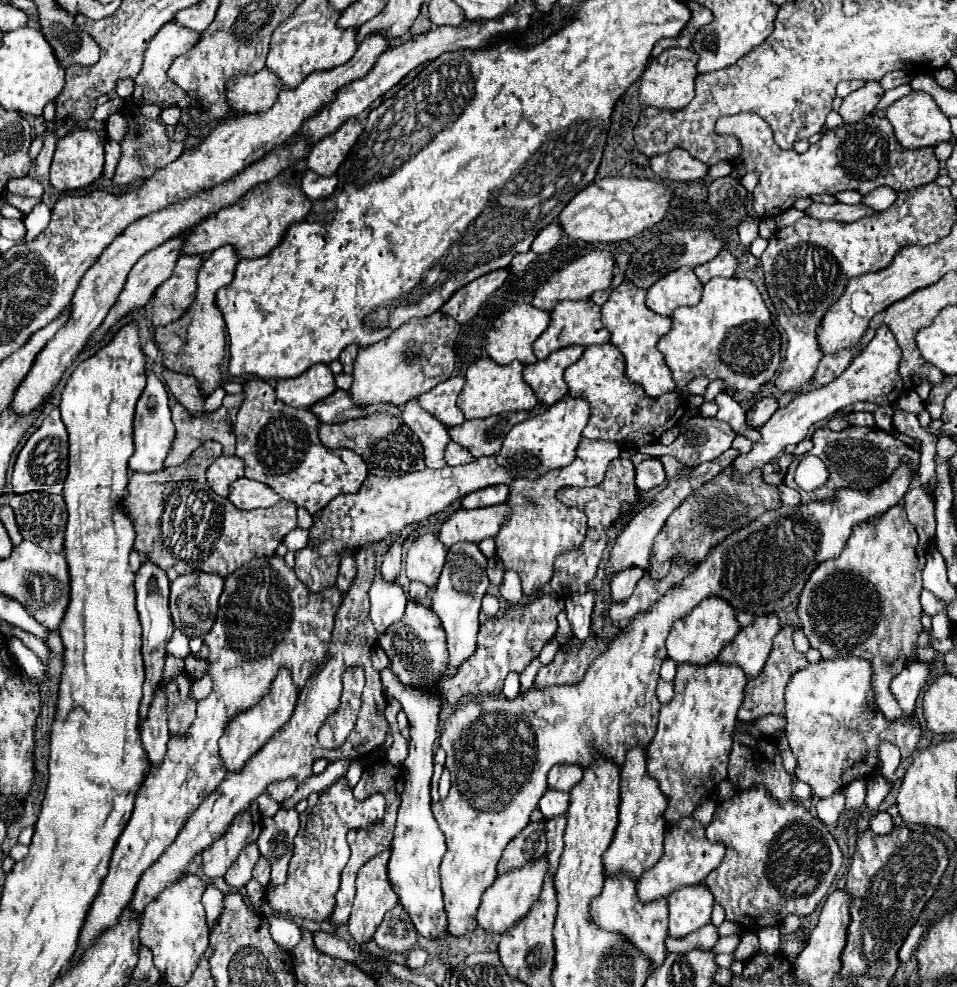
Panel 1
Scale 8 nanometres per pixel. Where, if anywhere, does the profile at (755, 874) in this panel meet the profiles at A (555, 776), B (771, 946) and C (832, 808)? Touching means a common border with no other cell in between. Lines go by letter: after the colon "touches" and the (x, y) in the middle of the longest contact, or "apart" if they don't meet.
A: apart
B: touches (767, 926)
C: touches (821, 819)

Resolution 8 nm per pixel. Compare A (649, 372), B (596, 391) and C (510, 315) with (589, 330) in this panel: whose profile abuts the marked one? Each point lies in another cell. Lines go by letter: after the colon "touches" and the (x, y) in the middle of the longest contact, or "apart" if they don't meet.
A: touches (604, 325)
B: touches (597, 344)
C: touches (539, 335)

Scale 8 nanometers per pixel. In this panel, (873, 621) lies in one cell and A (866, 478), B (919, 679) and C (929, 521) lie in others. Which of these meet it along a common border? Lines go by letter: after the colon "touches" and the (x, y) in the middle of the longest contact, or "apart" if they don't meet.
A: apart
B: touches (891, 682)
C: touches (914, 527)

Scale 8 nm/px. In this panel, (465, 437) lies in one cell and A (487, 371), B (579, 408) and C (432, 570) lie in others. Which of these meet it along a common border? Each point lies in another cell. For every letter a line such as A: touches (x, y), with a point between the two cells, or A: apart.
A: touches (501, 414)
B: touches (518, 423)
C: apart

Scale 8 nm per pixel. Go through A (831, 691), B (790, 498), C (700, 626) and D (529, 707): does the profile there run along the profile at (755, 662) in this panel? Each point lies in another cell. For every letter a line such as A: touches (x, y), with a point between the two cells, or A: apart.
A: apart
B: apart
C: touches (727, 643)
D: touches (768, 614)

